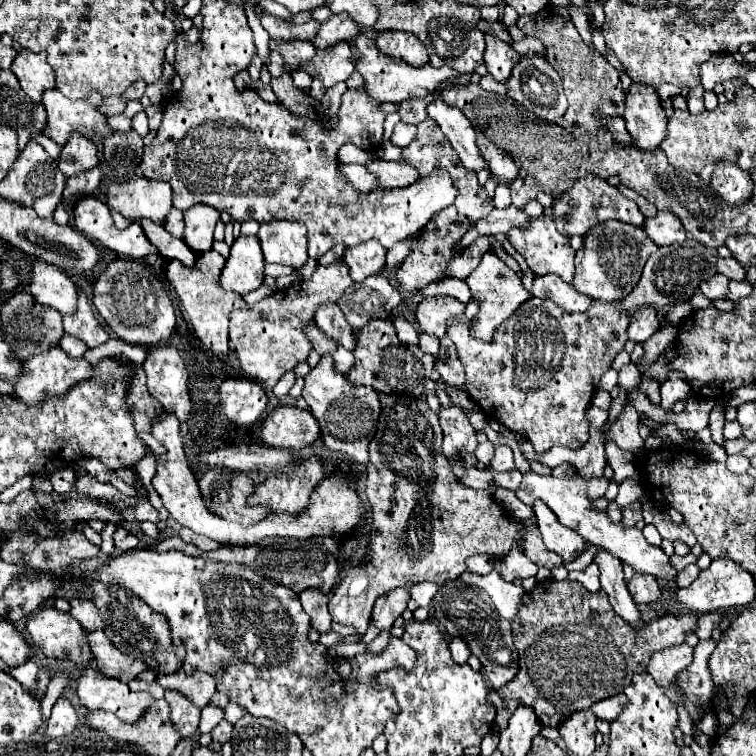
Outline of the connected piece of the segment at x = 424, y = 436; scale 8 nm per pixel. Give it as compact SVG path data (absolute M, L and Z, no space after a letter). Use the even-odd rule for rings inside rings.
M380 395L382 413L378 419L378 431L370 441L370 461L366 467L366 495L372 505L372 539L370 561L364 567L354 567L340 585L330 593L330 615L342 625L356 629L356 635L364 635L370 625L370 613L376 597L398 589L406 583L430 581L446 585L466 571L466 557L486 553L492 557L506 557L512 543L518 541L518 525L508 511L500 507L492 495L482 489L470 489L456 479L440 445L442 429L438 415L428 409L426 397L412 399L404 395Z

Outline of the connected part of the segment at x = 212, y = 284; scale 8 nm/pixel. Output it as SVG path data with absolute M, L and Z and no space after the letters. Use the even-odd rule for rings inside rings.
M208 251L202 253L196 261L196 265L192 269L188 269L186 265L180 265L180 261L170 261L168 265L168 279L172 283L172 287L176 289L190 321L194 327L196 337L216 355L226 355L230 351L230 341L228 341L228 321L230 321L230 313L232 309L242 309L248 307L248 303L244 301L242 295L232 293L232 291L224 291L220 285L220 273L226 265L226 259L216 253L216 251Z

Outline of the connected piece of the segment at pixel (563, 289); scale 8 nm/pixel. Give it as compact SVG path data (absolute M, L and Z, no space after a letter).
M556 275L536 277L532 295L540 297L540 299L552 299L556 305L560 305L568 313L582 313L590 307L588 297L576 293L574 285L560 281L560 277L556 277Z

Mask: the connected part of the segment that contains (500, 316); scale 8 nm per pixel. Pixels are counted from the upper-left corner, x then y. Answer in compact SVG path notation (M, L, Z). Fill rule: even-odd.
M484 253L478 269L466 279L470 291L472 291L472 297L480 301L480 311L476 315L478 323L472 327L472 333L474 337L482 339L482 341L492 341L492 333L494 329L506 321L518 307L520 303L524 303L528 297L530 297L530 291L524 287L522 279L518 277L518 273L510 267L506 267L494 253Z

